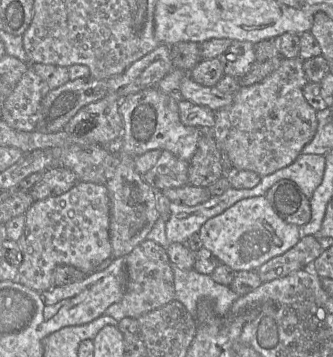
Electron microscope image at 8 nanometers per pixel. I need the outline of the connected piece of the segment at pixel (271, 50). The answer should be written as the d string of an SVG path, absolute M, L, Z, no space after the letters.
M266 39L254 44L255 61L251 70L238 78L241 87L261 82L277 69L284 59L278 48L278 39Z

